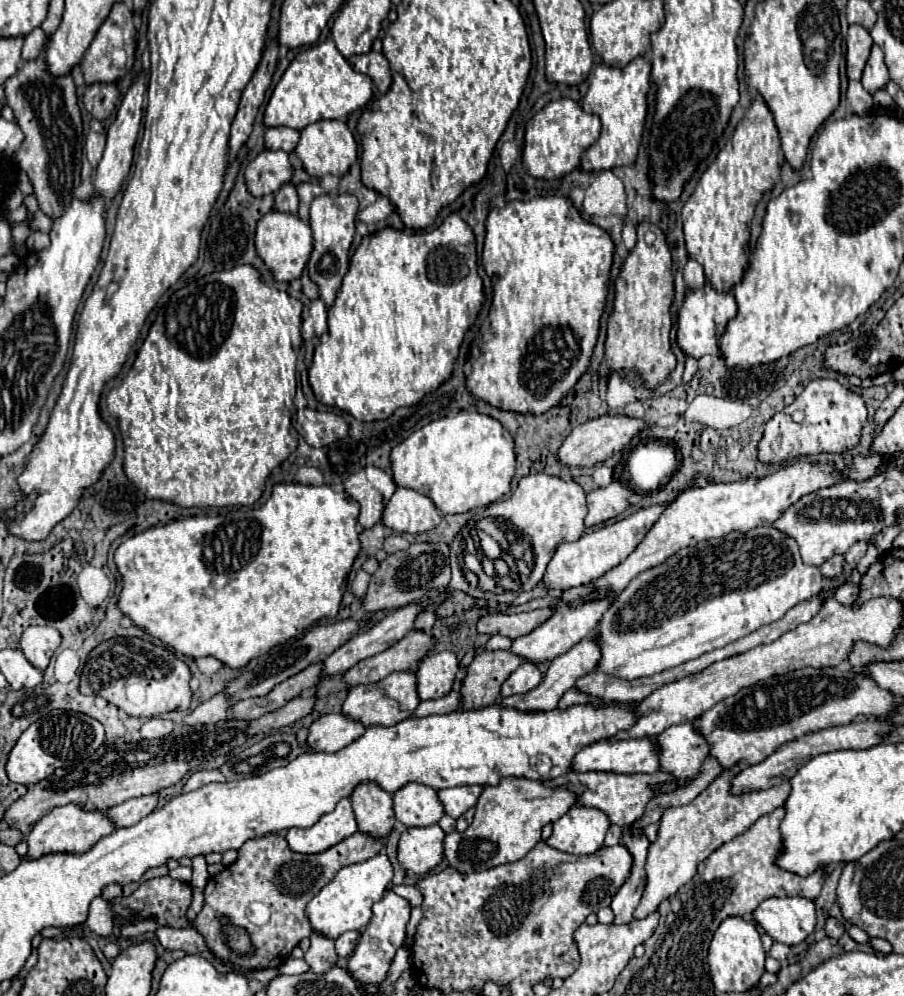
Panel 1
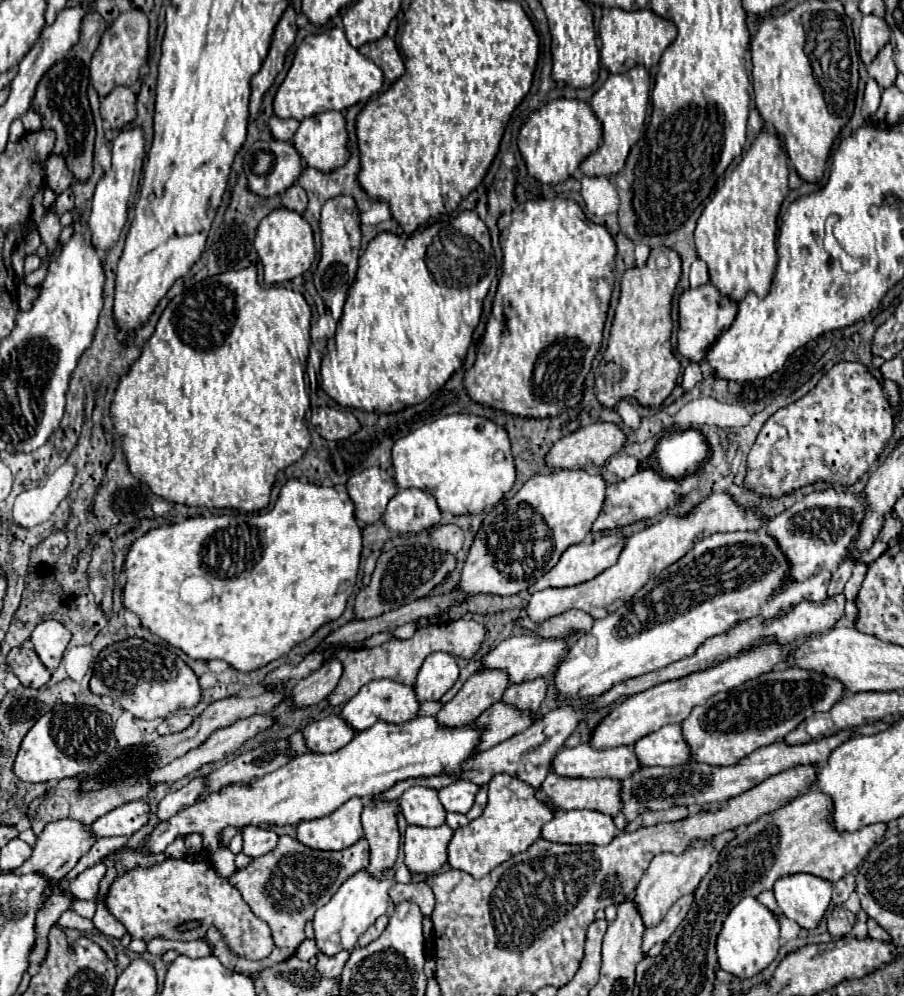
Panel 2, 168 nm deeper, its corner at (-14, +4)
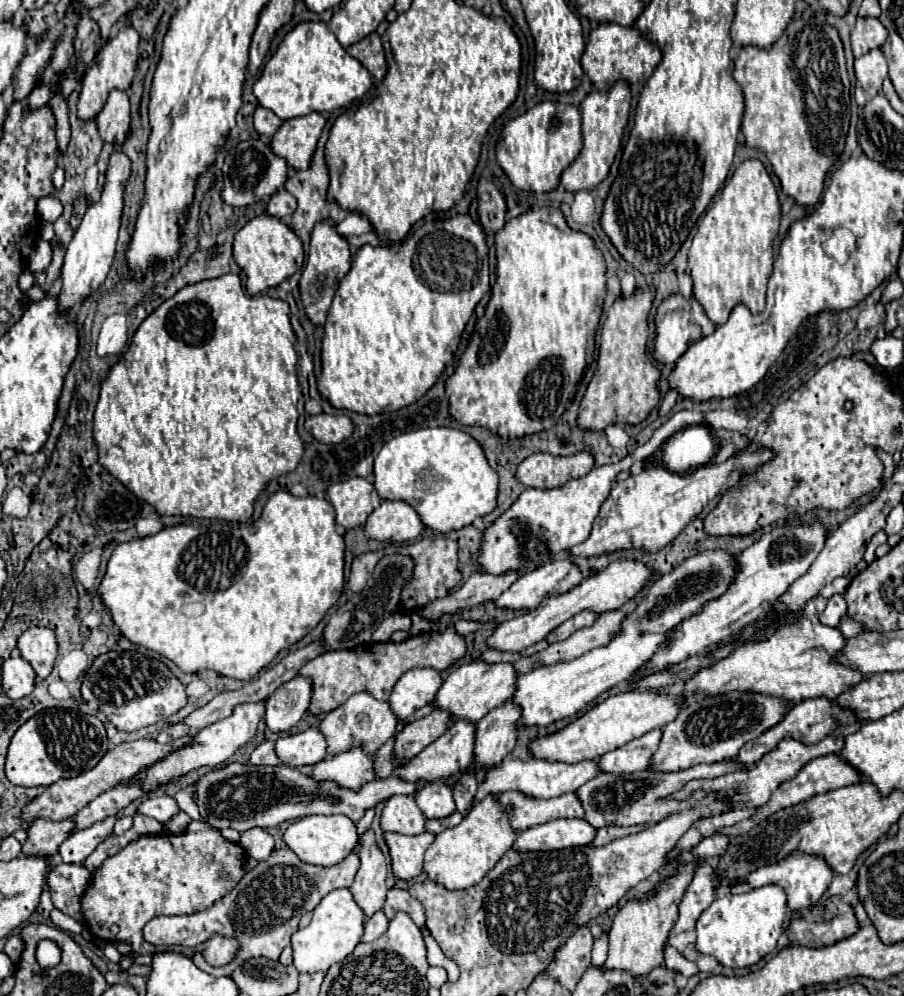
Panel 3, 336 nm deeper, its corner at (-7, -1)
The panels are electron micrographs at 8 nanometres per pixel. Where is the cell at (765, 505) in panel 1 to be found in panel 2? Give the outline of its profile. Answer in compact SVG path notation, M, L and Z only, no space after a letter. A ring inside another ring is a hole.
M726 492L708 494L688 514L684 514L684 516L666 514L656 524L652 524L652 526L644 528L642 532L634 534L632 538L628 538L618 562L614 566L610 566L608 570L604 570L602 574L598 574L596 578L570 586L570 588L548 588L548 590L532 594L530 602L526 606L526 612L534 622L542 622L542 620L562 614L566 610L578 608L578 610L588 612L594 620L600 620L600 618L608 616L612 610L616 610L618 606L622 606L628 598L632 598L632 594L636 594L636 590L640 590L640 586L644 586L650 578L660 574L660 570L668 568L670 564L680 560L684 554L688 554L692 550L692 546L698 540L706 538L708 534L758 530L758 528L766 526L766 522L768 520L764 520L764 516L754 506L738 504Z

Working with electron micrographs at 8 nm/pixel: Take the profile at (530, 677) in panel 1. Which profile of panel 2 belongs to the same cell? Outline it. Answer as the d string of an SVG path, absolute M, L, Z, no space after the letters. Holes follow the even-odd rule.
M534 678L528 682L520 682L520 684L510 684L504 692L504 702L514 704L518 708L530 708L530 710L538 710L540 702L546 696L546 680L544 678Z

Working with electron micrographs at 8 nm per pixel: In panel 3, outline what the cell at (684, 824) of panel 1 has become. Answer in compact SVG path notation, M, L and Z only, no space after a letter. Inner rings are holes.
M695 865L679 867L679 873L671 877L667 883L661 883L653 897L645 901L629 901L625 907L619 909L609 931L609 955L603 963L603 969L621 969L637 979L641 975L649 975L649 971L663 965L665 945L673 929L673 923L677 921L677 905L681 903L681 897L689 887L695 869Z

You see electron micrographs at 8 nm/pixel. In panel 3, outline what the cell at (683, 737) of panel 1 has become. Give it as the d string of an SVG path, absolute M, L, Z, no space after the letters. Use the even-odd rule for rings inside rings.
M653 729L645 733L639 739L629 741L627 745L609 751L597 759L597 767L605 773L613 775L625 775L625 773L635 773L643 771L651 763L651 755L657 751L661 741L661 729Z

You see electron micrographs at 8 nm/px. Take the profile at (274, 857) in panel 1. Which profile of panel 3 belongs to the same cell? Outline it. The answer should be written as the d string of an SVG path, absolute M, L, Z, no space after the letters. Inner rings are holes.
M289 847L275 849L267 861L261 861L255 869L247 871L243 879L235 885L231 893L221 897L213 907L205 911L197 911L195 915L181 915L181 917L155 917L143 927L143 937L153 945L199 945L213 935L233 937L239 941L237 955L231 963L223 967L207 965L203 955L196 953L192 960L199 969L223 977L231 975L235 967L239 967L245 959L251 957L267 957L277 961L281 951L291 943L291 935L297 931L299 919L303 913L313 911L317 903L331 891L341 887L351 887L355 873L359 869L357 853L351 853L347 859L333 867L319 867L303 863Z

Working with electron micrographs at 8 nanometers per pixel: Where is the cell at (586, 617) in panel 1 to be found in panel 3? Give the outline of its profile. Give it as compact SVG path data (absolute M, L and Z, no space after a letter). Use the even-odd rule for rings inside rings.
M469 661L459 667L455 667L449 677L443 681L441 689L437 691L433 705L439 711L449 711L451 719L465 719L469 723L477 723L481 717L485 717L491 709L503 705L513 695L513 685L517 679L517 671L511 663L497 663L489 665L483 661Z

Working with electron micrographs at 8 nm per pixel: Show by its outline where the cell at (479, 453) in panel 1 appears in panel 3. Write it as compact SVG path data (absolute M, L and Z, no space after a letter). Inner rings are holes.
M449 427L435 429L419 429L411 433L403 433L389 443L383 445L379 455L375 457L375 489L381 499L397 499L411 505L421 523L433 531L449 533L463 529L475 521L475 517L489 515L497 505L497 473L489 467L481 445L467 433Z

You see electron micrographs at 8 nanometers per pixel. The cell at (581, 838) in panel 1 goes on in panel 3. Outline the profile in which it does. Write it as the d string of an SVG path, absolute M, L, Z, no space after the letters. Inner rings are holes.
M555 819L517 835L513 849L527 851L555 851L565 847L589 845L595 837L595 829L583 819Z

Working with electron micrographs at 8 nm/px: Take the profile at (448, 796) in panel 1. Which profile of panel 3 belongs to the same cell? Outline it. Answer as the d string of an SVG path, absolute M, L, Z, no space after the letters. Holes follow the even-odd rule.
M427 783L423 789L413 793L413 799L425 819L443 819L455 811L451 789L445 783Z

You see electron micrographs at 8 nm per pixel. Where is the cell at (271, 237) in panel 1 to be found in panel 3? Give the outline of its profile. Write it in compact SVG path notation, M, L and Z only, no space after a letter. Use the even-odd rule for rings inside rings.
M261 215L249 219L235 235L233 241L233 259L241 267L241 271L247 275L245 289L249 295L257 295L265 291L267 287L275 287L287 277L291 277L295 271L303 267L305 253L299 237L277 217Z

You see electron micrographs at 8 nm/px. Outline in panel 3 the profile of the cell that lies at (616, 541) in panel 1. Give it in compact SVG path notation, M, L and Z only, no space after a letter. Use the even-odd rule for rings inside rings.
M567 557L555 559L547 565L537 567L535 571L523 573L507 591L503 591L495 605L501 609L535 609L541 599L567 593L583 581L583 575L577 565Z

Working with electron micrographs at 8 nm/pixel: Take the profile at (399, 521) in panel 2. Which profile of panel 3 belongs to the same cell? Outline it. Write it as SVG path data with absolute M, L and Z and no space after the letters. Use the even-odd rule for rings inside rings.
M381 501L365 523L365 535L375 541L411 541L423 531L415 509L403 501Z

